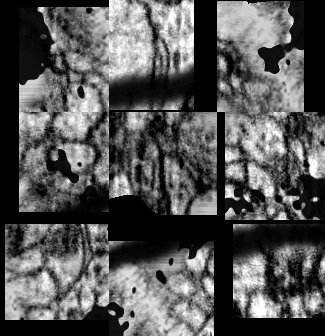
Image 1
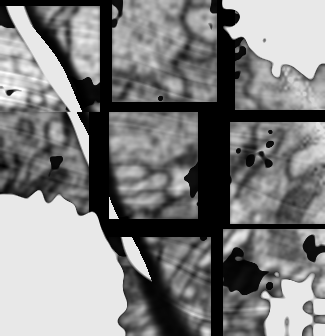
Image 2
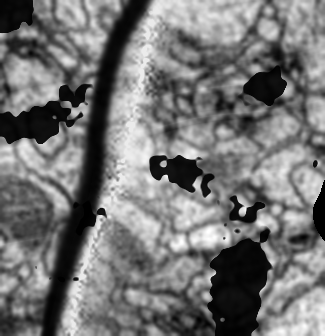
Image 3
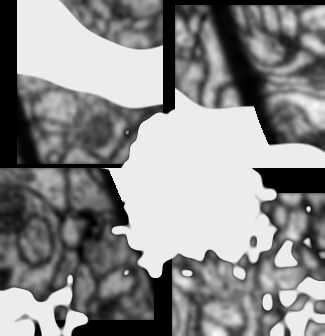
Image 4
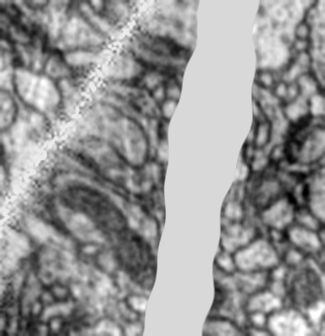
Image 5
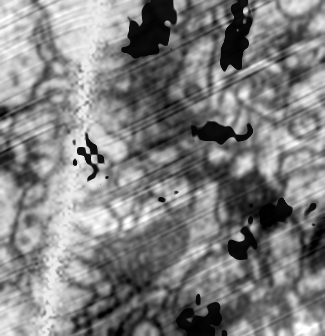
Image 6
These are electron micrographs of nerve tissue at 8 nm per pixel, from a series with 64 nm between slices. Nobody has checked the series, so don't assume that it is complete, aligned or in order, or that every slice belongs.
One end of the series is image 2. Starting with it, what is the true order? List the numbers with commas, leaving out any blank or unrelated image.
2, 1, 6, 5, 3, 4

